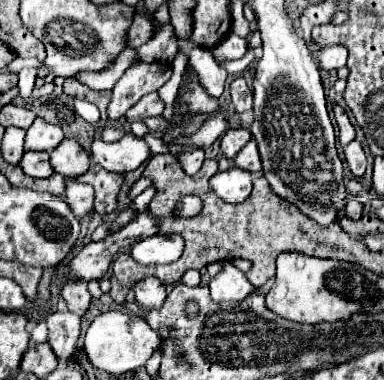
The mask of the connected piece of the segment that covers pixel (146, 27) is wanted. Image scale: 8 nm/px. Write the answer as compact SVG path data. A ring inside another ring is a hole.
M136 13L134 21L126 33L126 45L144 45L152 37L152 19L146 19L146 15Z

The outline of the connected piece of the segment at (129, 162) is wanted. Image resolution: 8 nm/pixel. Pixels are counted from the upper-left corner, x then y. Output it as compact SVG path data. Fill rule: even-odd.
M128 133L116 143L104 143L102 139L96 139L92 143L90 155L94 155L94 163L104 167L106 171L126 173L138 169L148 159L150 149L144 139Z

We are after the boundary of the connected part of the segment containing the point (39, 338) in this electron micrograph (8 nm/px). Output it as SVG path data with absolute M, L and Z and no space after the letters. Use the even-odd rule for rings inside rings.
M40 321L40 323L36 325L36 329L32 331L30 339L32 339L34 345L38 345L38 343L46 343L46 341L48 341L48 327L46 327L46 321Z

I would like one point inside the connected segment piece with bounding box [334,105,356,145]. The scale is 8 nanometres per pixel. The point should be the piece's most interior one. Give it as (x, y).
(345, 130)

